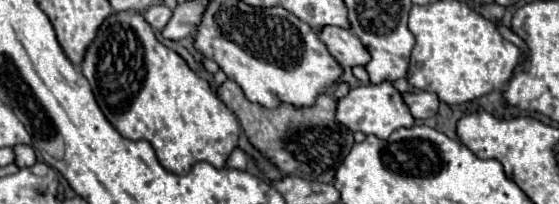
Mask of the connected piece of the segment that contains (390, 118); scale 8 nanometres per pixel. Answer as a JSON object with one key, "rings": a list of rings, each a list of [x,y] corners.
{"rings":[[[390,81],[380,85],[358,85],[350,89],[346,97],[336,101],[336,119],[350,131],[362,131],[364,135],[376,135],[380,139],[388,139],[394,129],[414,125],[414,117]]]}

